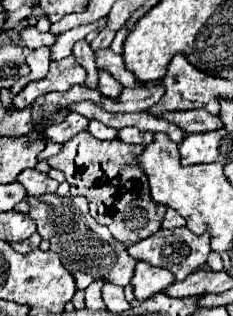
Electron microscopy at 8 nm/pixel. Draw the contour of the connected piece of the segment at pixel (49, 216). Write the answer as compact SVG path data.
M44 194L40 198L28 198L28 202L30 216L38 226L38 234L50 242L50 250L60 256L60 262L74 276L78 290L86 290L96 280L106 280L122 288L130 284L136 260L128 254L126 246L110 234L106 226L98 224L90 216L86 198Z

